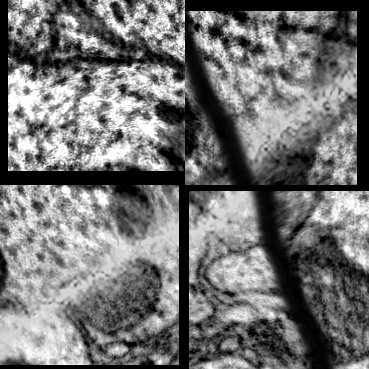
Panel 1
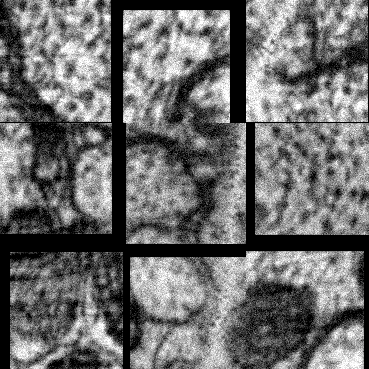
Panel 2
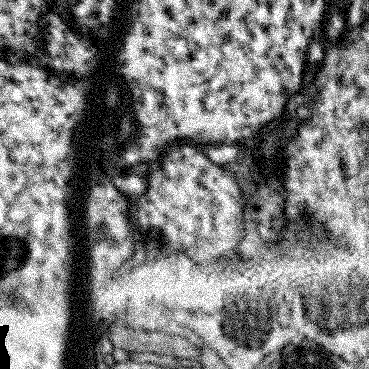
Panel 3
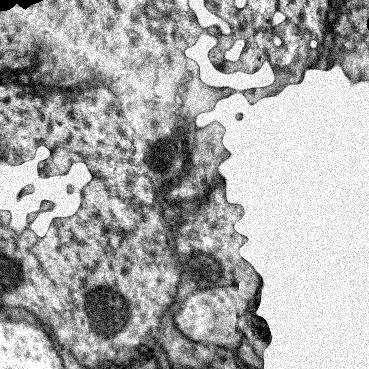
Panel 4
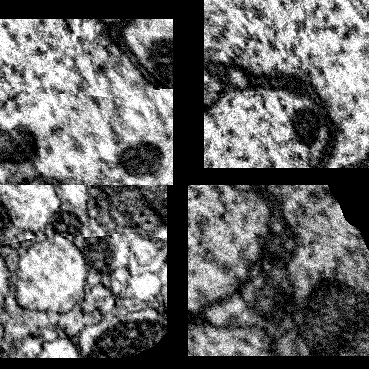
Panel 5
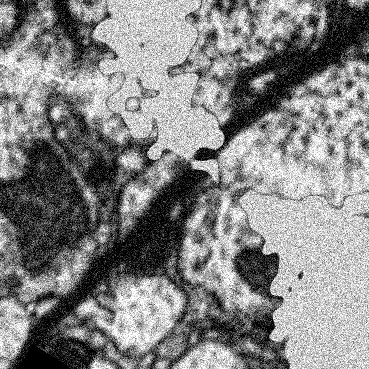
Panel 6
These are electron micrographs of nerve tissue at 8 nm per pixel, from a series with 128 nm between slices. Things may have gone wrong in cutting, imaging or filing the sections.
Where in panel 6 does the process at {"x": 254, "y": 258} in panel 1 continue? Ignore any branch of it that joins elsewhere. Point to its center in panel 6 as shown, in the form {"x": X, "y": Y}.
{"x": 140, "y": 315}

